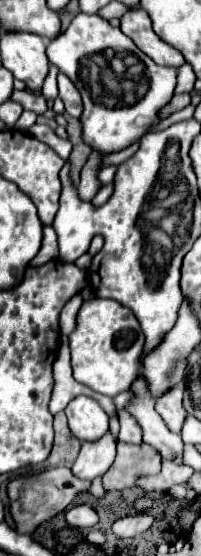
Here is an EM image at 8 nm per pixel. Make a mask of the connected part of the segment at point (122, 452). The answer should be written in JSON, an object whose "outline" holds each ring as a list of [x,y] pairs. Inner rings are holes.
{"outline":[[[118,441],[116,461],[104,475],[104,489],[122,491],[126,487],[134,487],[140,477],[160,473],[160,467],[162,457],[154,447],[146,443],[130,445]]]}

